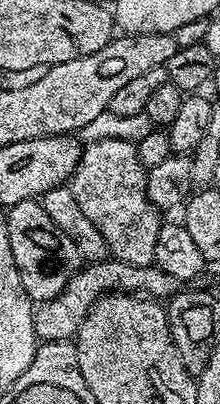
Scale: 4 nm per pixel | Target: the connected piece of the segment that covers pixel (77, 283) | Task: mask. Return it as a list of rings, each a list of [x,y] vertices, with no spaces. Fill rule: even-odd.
[[[110,257],[103,262],[83,266],[82,270],[74,274],[72,281],[64,285],[61,293],[38,303],[34,309],[34,333],[39,340],[47,343],[61,339],[73,340],[84,317],[88,317],[88,313],[94,308],[94,302],[107,293],[137,293],[155,301],[166,301],[179,290],[179,279],[172,277],[172,273],[164,273],[156,265],[137,267]]]

